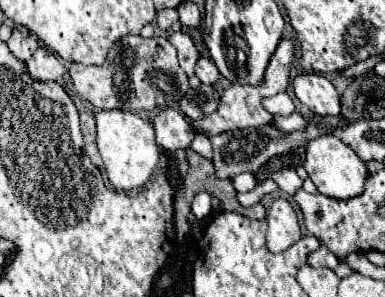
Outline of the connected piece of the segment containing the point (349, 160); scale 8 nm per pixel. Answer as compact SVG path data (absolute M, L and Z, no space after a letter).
M324 135L306 145L306 157L304 157L304 169L308 171L308 177L316 185L318 193L334 199L350 199L364 191L364 181L368 177L366 163L356 157L356 151L350 145L344 145L336 135Z

